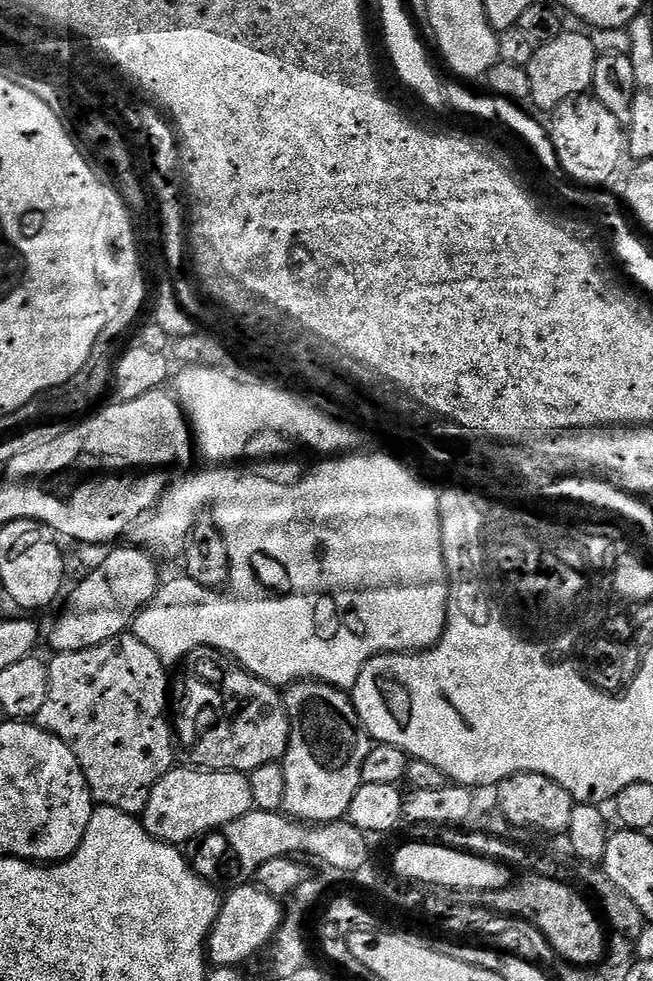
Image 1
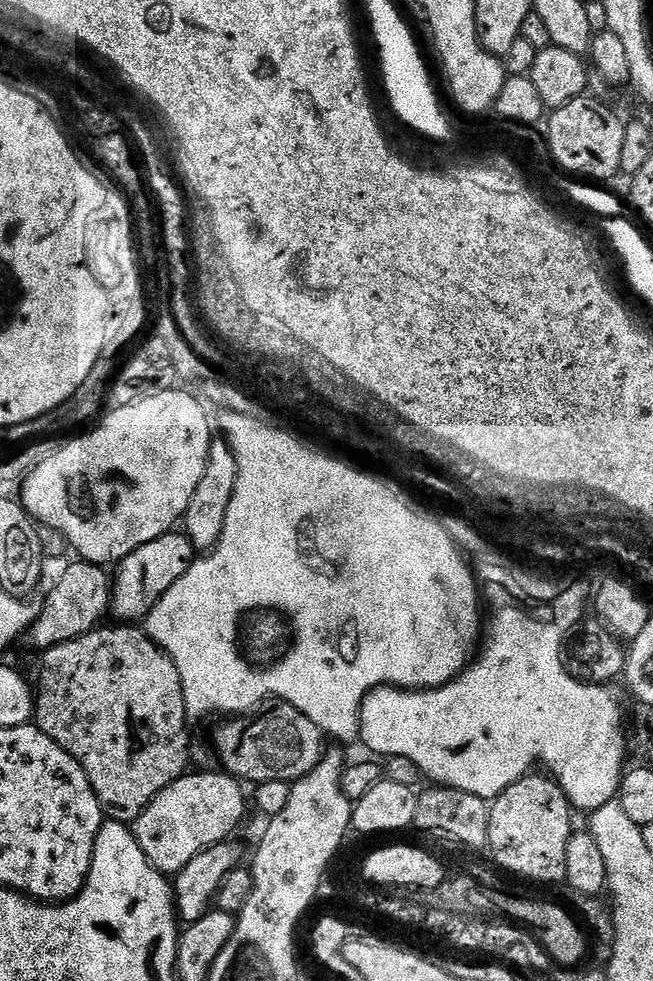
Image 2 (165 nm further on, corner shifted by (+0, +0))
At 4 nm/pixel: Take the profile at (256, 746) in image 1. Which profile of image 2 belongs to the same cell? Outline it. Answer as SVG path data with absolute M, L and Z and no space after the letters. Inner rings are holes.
M284 700L269 703L260 714L257 720L232 718L221 723L224 725L216 732L216 752L224 763L223 771L241 782L249 780L252 786L279 780L295 782L310 774L326 751L326 737L320 727Z

